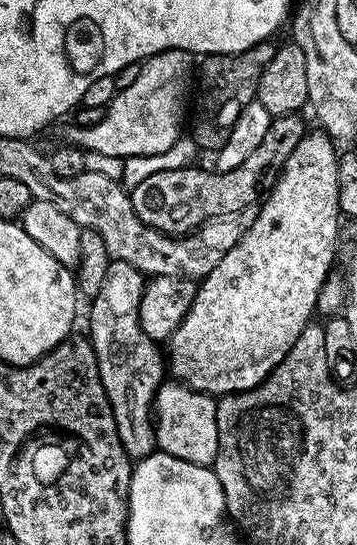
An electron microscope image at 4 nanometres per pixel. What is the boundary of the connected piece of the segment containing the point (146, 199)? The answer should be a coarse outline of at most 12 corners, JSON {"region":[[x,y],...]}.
{"region":[[276,115],[239,168],[147,176],[135,216],[184,236],[254,205],[307,132]]}

